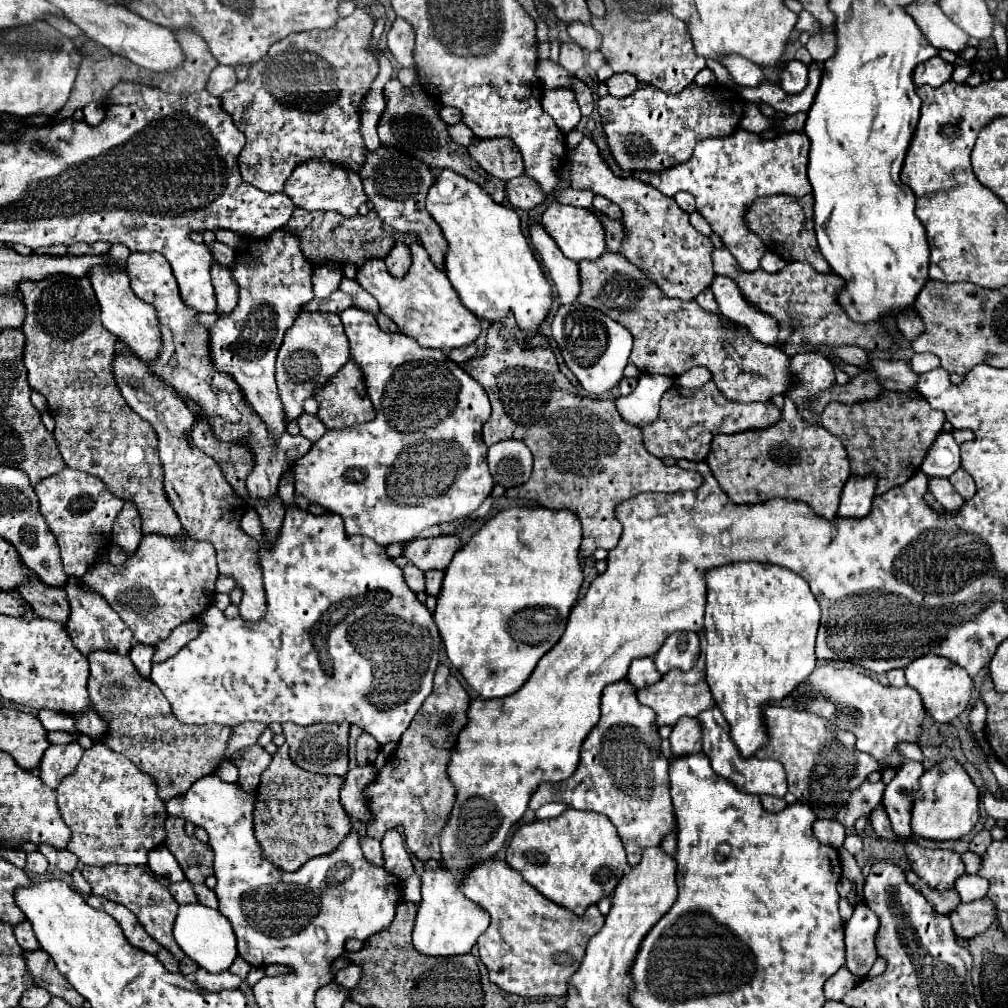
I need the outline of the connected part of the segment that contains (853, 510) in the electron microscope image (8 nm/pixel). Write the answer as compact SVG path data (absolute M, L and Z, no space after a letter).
M868 474L866 478L850 476L838 508L838 516L856 516L862 518L871 511L873 498L876 492L876 474Z

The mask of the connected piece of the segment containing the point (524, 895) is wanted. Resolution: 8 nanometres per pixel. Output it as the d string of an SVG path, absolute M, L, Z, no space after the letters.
M498 858L472 866L460 882L460 890L492 916L488 930L478 938L480 958L488 968L490 980L522 998L564 996L568 978L578 970L588 940L604 924L600 910L594 906L578 918L568 908L544 898L536 888L526 886L524 878Z

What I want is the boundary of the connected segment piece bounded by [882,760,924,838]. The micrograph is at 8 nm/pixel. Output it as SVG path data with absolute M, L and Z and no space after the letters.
M908 760L904 766L898 768L896 776L884 790L882 806L892 822L892 830L908 838L910 836L910 812L912 812L912 802L914 802L914 792L920 788L920 776L924 774L922 762Z

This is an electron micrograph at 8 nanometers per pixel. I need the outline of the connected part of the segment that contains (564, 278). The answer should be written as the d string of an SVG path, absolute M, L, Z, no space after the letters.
M540 214L536 216L536 220L530 224L530 240L536 248L536 252L540 254L550 280L556 286L558 298L562 304L572 304L580 292L580 280L578 280L578 264L568 260L560 248L556 246L556 242L544 232L542 222L540 222Z

